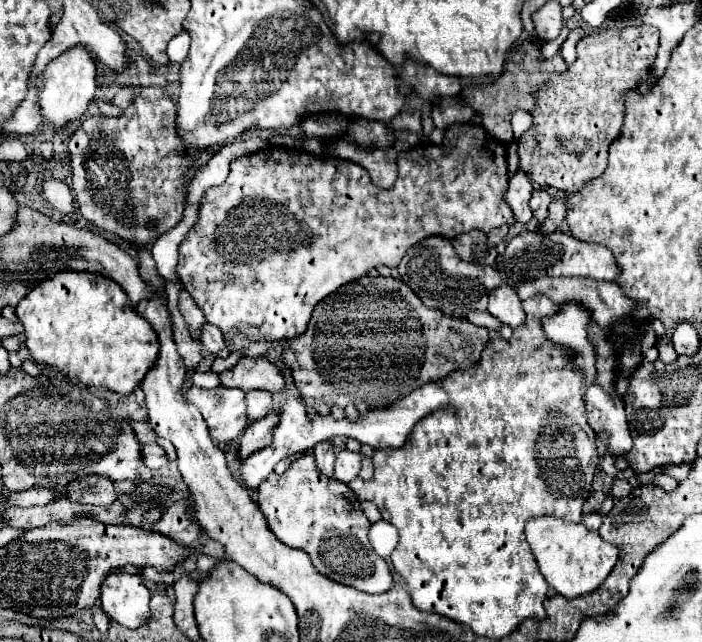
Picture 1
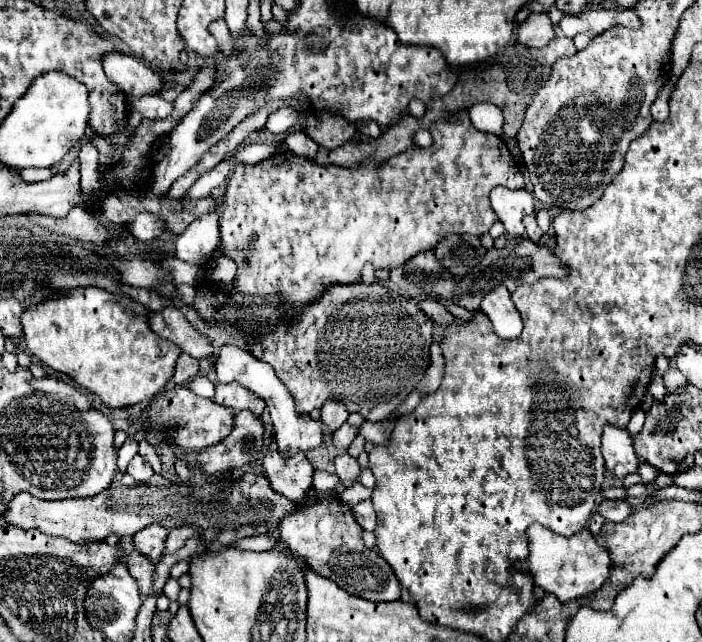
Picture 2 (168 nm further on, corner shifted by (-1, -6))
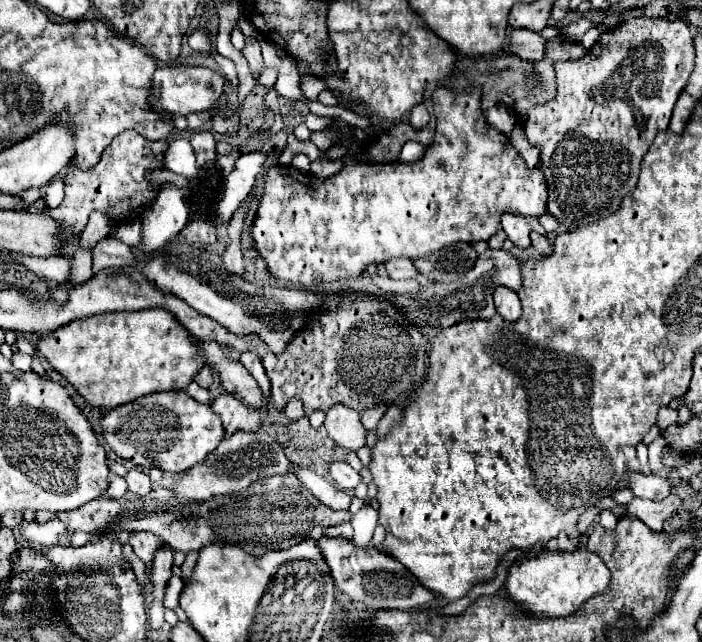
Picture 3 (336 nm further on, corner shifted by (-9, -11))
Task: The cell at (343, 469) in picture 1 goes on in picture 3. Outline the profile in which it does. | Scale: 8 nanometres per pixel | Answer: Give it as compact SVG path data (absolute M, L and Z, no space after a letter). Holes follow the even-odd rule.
M331 462L329 464L329 476L339 490L355 490L355 486L361 480L359 474L347 462Z

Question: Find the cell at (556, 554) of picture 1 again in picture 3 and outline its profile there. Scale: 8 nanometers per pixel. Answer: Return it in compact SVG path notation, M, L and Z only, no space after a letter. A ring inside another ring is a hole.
M589 550L545 552L541 558L513 564L509 568L505 592L515 604L521 604L517 610L523 614L531 612L537 618L559 618L577 612L585 600L603 592L609 586L609 580L609 568L597 554Z

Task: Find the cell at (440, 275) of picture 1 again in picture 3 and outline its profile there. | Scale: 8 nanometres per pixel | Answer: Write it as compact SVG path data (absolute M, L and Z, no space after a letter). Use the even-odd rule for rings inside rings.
M395 258L395 260L387 260L387 264L383 264L387 268L389 278L395 280L407 280L407 278L419 278L419 272L415 270L413 262L407 258Z

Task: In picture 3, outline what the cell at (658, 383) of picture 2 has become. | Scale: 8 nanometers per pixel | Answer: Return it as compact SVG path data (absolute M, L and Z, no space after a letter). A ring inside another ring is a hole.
M661 408L655 426L663 432L667 426L671 426L671 424L675 424L675 422L677 422L677 410L673 410L673 408Z

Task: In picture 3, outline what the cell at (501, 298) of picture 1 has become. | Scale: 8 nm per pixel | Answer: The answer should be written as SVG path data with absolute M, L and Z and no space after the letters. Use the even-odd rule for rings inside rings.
M495 288L493 292L493 300L495 300L495 308L497 312L505 318L505 320L517 320L521 314L521 304L519 304L519 296L517 292L509 290L509 288Z

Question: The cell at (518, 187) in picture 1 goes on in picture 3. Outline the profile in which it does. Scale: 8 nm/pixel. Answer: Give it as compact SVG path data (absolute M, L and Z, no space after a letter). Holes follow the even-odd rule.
M503 214L501 216L501 226L507 234L507 238L519 246L519 248L529 248L531 240L529 234L535 230L539 234L545 234L543 226L539 224L537 218L525 218L525 216L513 216L513 214Z

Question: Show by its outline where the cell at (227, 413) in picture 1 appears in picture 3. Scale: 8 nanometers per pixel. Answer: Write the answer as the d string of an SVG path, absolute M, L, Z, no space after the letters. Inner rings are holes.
M183 390L147 394L111 408L101 418L101 426L105 442L119 458L131 460L143 468L157 466L171 474L181 474L205 460L225 436L219 416L207 404L195 402Z

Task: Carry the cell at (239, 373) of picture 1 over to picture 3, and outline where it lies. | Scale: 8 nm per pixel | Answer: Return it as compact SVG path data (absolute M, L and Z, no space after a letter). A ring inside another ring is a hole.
M221 394L219 398L215 398L209 408L219 414L225 434L235 434L239 430L243 432L257 432L261 426L261 420L267 416L265 410L251 410L249 406L245 406L243 402L239 402L235 396L229 394Z

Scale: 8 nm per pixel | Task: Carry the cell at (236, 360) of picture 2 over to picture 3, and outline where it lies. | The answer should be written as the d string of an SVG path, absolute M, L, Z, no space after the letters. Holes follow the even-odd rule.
M243 352L241 354L241 364L251 372L251 376L257 380L257 384L261 386L263 394L269 396L271 394L271 384L269 384L269 378L265 374L265 368L261 364L261 358L255 354L255 352Z

